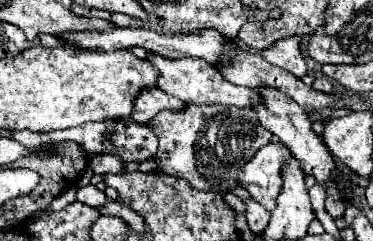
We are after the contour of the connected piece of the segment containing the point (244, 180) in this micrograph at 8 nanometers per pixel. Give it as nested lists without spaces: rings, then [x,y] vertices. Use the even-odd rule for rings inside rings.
[[[269,143],[259,149],[239,173],[239,185],[247,189],[255,201],[265,205],[267,211],[275,209],[275,197],[279,195],[279,185],[283,185],[279,169],[287,157],[291,157],[291,153],[285,145]]]

